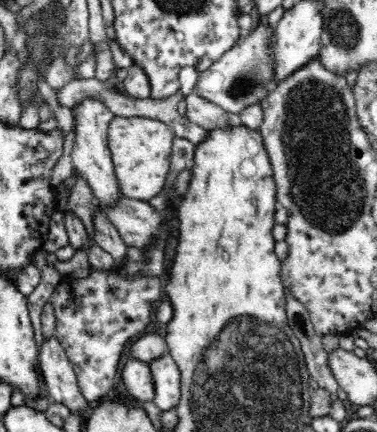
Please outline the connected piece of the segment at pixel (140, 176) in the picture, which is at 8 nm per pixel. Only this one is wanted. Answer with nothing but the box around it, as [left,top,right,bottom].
[107,116,173,202]

